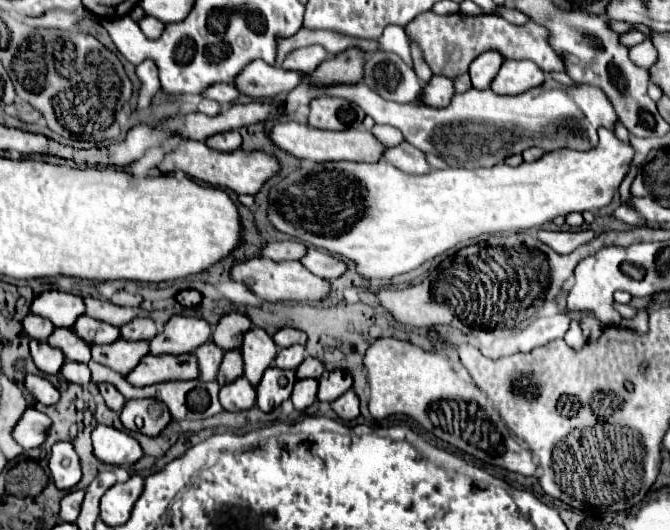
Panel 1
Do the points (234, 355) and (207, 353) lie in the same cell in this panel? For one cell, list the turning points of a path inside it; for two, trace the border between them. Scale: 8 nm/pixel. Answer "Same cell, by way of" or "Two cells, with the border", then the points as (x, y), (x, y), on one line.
Two cells, with the border (215, 380), (216, 376), (218, 375), (218, 370), (220, 369), (220, 364), (222, 363), (225, 353)

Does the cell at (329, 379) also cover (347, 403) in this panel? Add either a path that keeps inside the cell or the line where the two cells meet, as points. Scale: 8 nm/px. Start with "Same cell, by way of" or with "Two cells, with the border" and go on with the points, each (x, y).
Two cells, with the border (331, 403), (334, 402), (334, 400), (340, 398), (340, 396), (342, 396), (342, 394), (345, 394), (351, 387), (354, 387)

